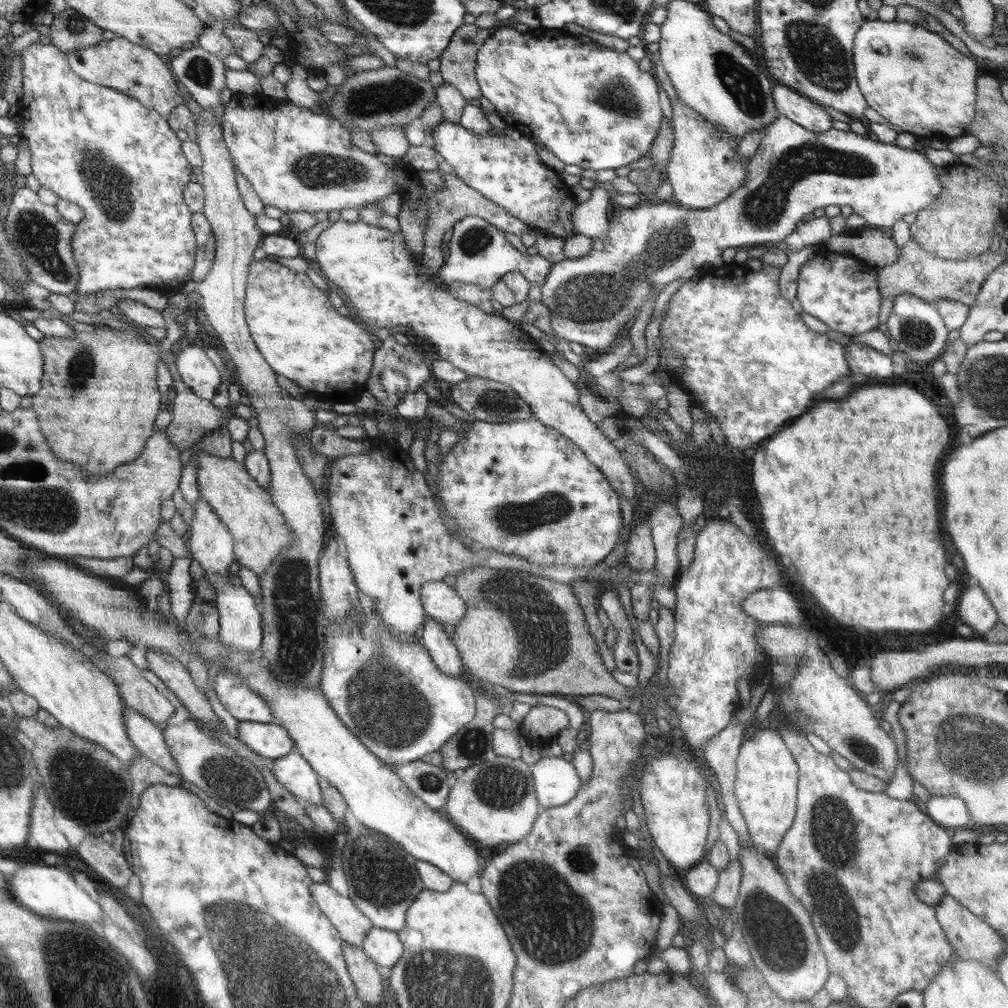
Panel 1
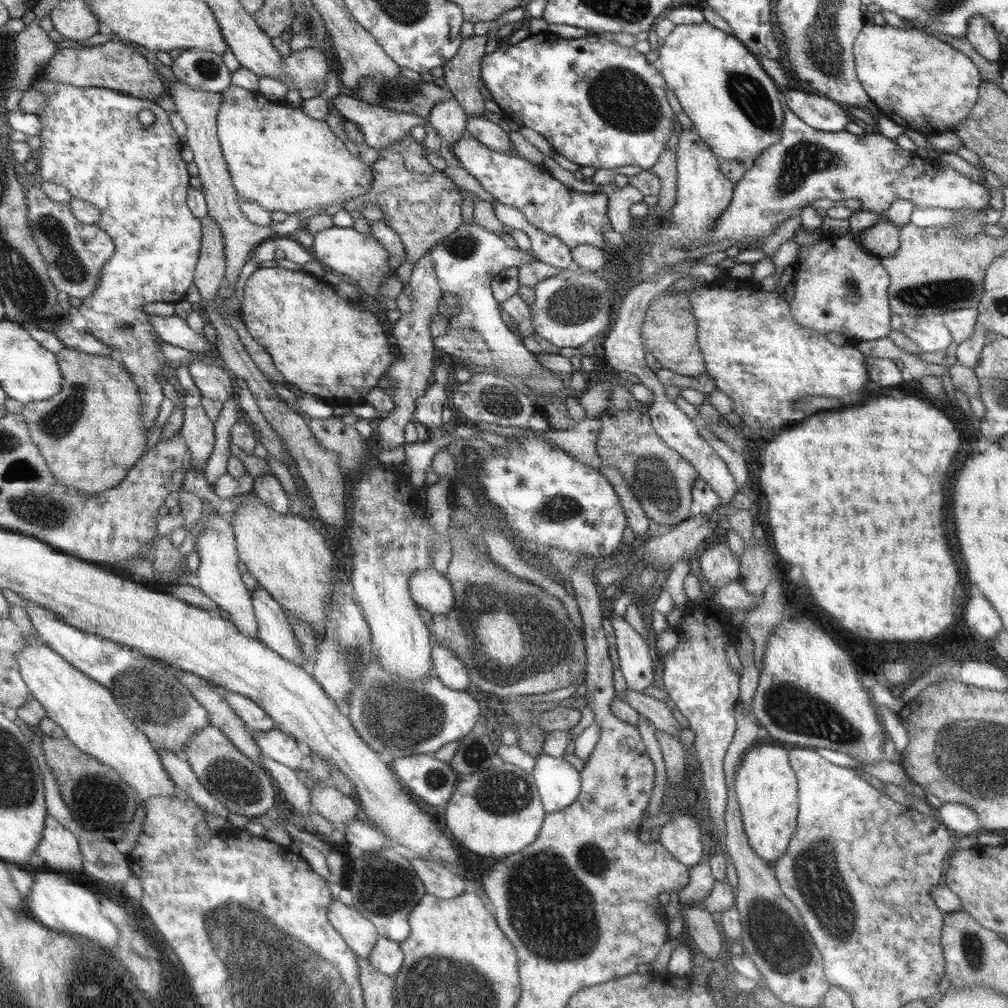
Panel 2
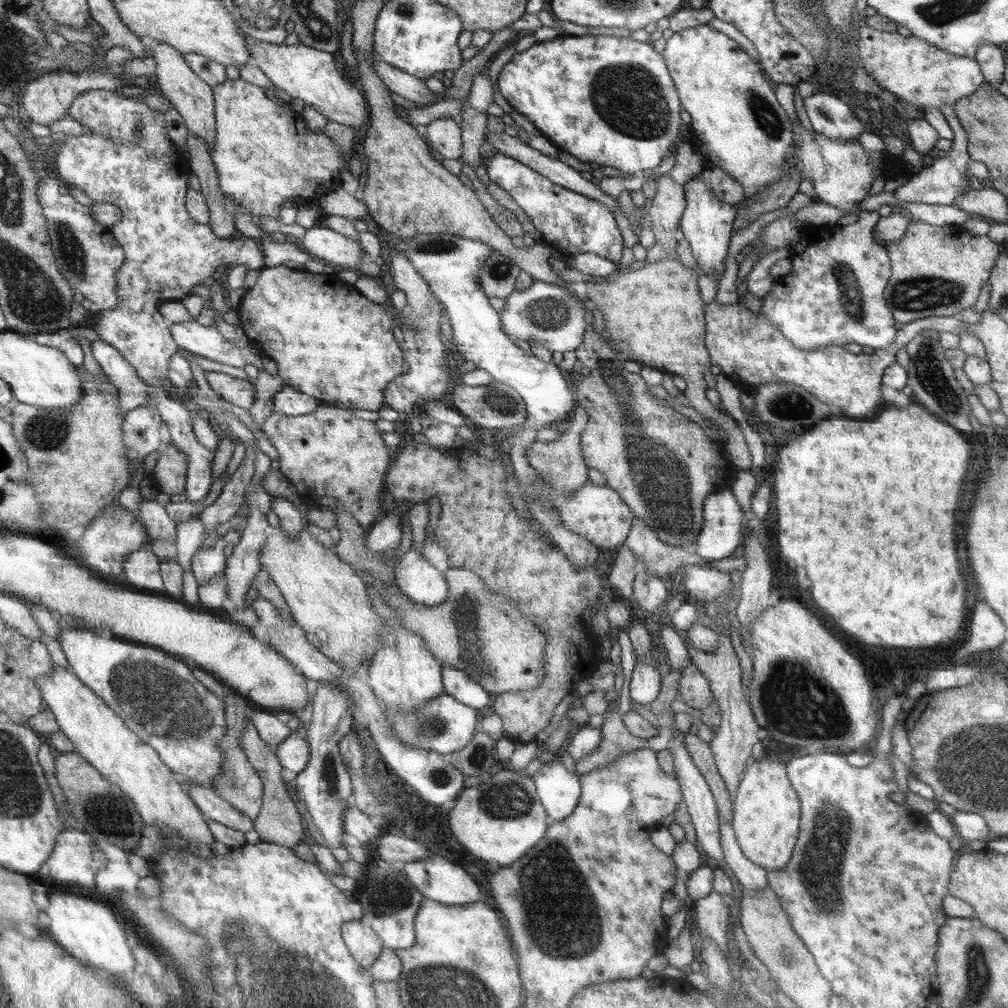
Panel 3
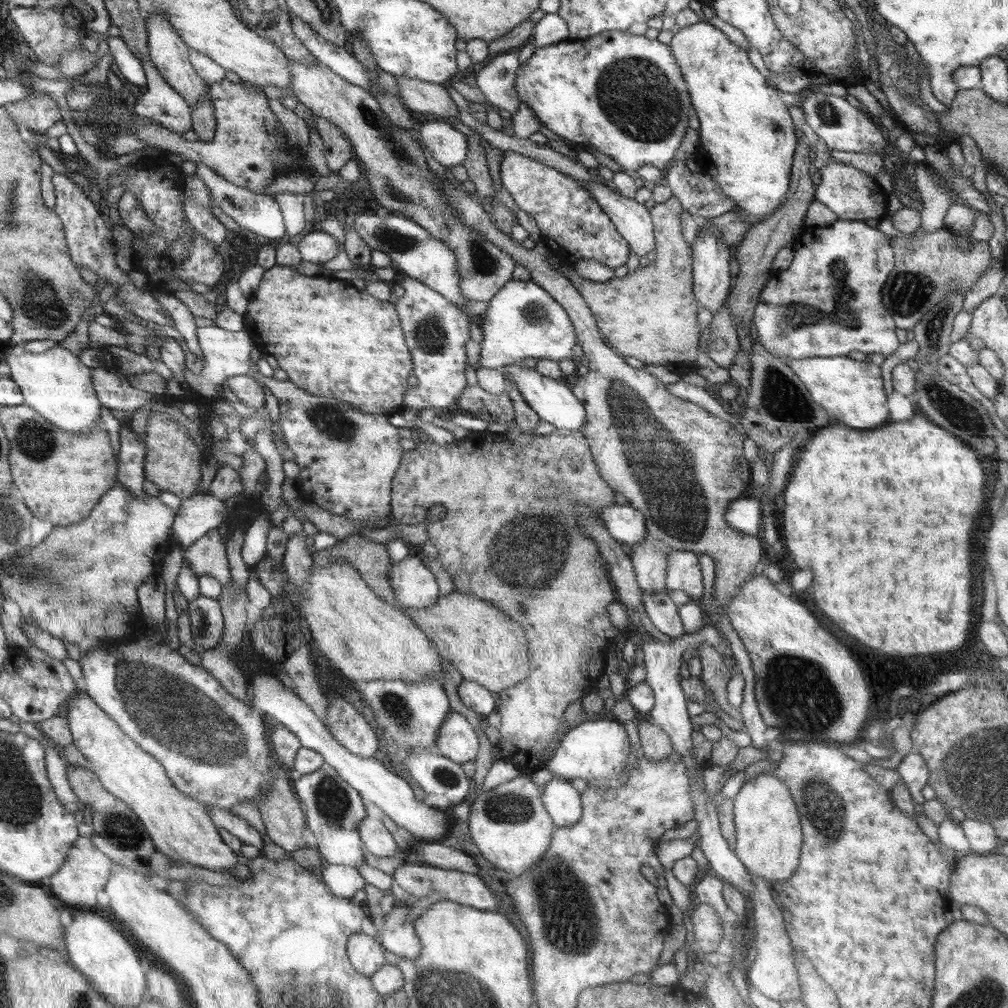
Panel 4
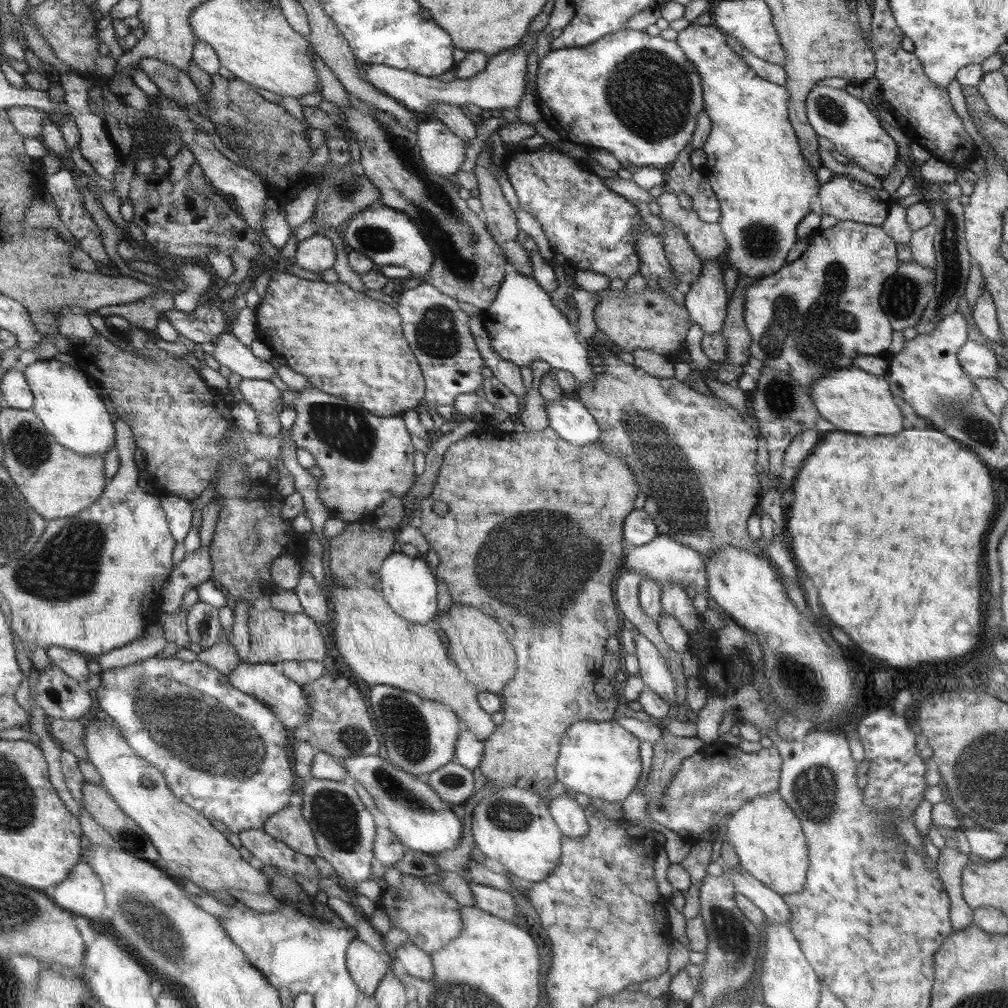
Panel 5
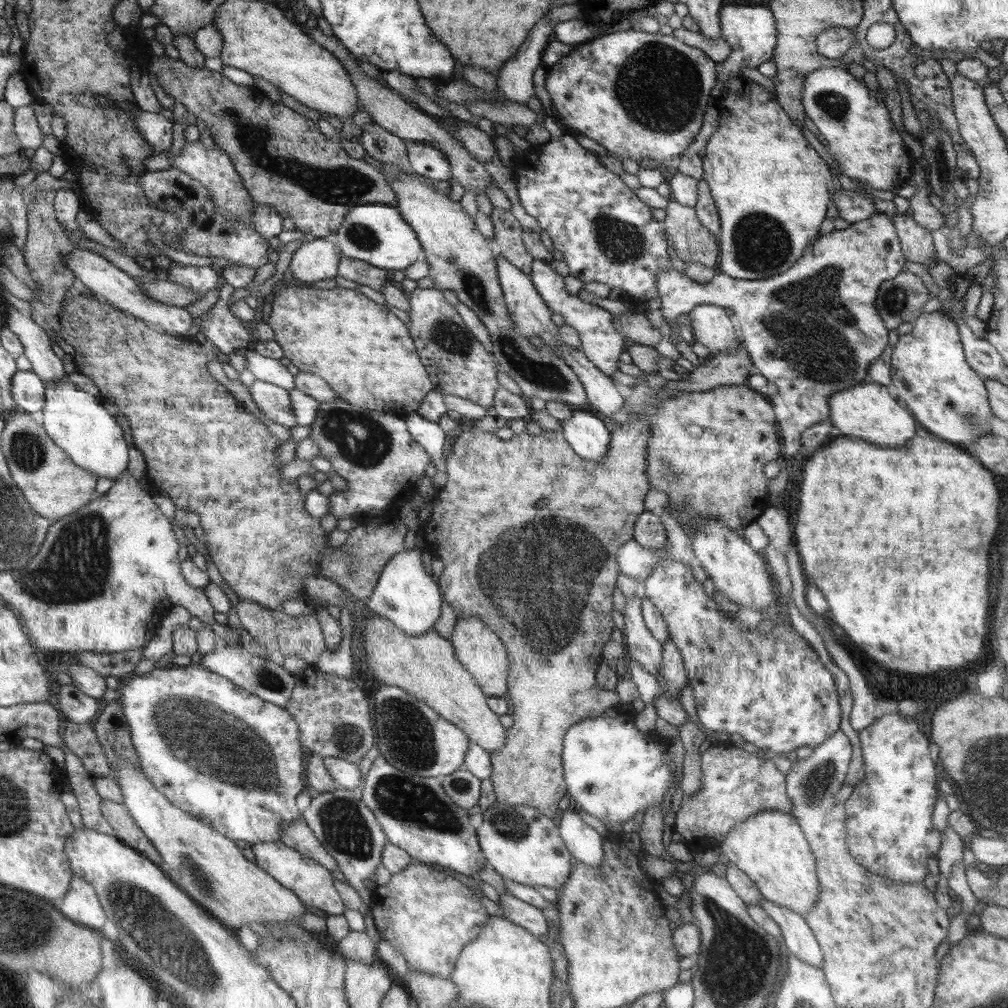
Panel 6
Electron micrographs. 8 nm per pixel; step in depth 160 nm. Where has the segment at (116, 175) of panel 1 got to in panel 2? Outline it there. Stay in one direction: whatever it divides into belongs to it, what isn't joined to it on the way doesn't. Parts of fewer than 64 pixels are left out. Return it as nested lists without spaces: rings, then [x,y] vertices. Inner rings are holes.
[[[56,81],[44,82],[43,90],[48,94],[48,100],[45,107],[38,111],[44,128],[38,134],[41,146],[36,156],[37,177],[41,181],[64,186],[72,198],[93,204],[100,211],[95,226],[113,239],[114,254],[102,266],[97,288],[92,295],[82,299],[78,310],[87,320],[85,331],[110,348],[114,347],[113,357],[123,361],[132,380],[139,385],[139,391],[143,394],[143,423],[150,434],[150,427],[165,397],[158,377],[162,375],[162,364],[170,362],[159,348],[162,340],[154,324],[151,324],[150,314],[141,308],[143,304],[151,302],[175,304],[186,300],[188,288],[195,283],[195,268],[203,244],[203,222],[187,204],[190,174],[180,156],[180,140],[170,126],[168,112],[157,103],[108,88],[82,88]],[[144,109],[152,111],[156,117],[148,127],[138,120],[138,112]]]

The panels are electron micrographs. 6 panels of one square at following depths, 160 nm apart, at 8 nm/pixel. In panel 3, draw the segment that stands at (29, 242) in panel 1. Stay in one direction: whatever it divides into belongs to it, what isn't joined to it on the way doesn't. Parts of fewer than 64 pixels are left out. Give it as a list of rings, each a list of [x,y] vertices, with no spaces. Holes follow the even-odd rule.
[[[51,174],[44,178],[38,186],[37,193],[46,215],[48,230],[51,230],[48,237],[51,238],[52,247],[56,252],[58,267],[74,287],[74,292],[97,304],[100,310],[117,307],[121,300],[115,294],[116,275],[123,265],[125,252],[114,239],[114,235],[108,227],[92,218],[90,209],[78,203],[70,195],[69,188],[57,176]]]

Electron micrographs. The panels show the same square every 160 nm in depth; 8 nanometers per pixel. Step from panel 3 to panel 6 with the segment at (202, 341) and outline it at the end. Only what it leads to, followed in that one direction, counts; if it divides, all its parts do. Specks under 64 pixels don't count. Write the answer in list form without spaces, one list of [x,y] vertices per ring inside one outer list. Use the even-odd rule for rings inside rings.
[[[240,349],[236,353],[246,358],[246,370],[254,375],[255,380],[268,381],[285,389],[294,389],[294,376],[287,369],[287,362],[284,360],[266,357],[256,353],[252,349]]]

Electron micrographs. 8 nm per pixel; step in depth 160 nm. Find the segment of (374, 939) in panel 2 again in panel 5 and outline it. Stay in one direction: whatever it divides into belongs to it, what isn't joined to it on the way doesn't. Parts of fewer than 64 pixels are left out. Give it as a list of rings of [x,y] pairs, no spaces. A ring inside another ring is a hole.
[[[360,939],[353,940],[347,948],[347,967],[356,984],[366,996],[374,996],[384,975],[391,970],[390,963],[384,962],[378,952]]]

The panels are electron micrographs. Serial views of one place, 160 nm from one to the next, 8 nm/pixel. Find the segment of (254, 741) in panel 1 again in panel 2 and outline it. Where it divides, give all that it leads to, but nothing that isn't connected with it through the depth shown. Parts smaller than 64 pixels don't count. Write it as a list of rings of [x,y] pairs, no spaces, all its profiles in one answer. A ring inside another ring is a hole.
[[[277,728],[271,731],[253,731],[252,733],[263,755],[294,770],[301,768],[304,755],[302,755],[296,739]]]

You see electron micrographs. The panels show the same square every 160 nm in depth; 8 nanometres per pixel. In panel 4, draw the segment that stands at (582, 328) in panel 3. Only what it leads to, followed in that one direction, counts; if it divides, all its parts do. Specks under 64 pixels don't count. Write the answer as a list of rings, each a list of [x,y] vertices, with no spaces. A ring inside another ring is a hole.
[[[512,279],[489,303],[488,311],[483,314],[480,368],[499,370],[508,363],[524,362],[525,358],[549,358],[556,362],[573,358],[572,348],[577,335],[574,334],[574,322],[563,305],[543,286],[532,280]]]

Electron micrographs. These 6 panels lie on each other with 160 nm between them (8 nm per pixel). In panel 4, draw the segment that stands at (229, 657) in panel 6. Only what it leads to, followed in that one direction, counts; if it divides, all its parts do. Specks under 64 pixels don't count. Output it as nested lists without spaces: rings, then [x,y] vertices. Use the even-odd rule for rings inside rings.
[[[255,673],[248,679],[249,697],[254,709],[264,712],[270,719],[276,719],[299,739],[302,746],[315,750],[324,757],[326,763],[331,764],[349,785],[352,785],[365,800],[374,802],[381,808],[400,828],[406,828],[410,834],[414,834],[420,840],[436,840],[446,834],[448,830],[448,818],[444,812],[434,810],[422,802],[416,800],[414,790],[410,784],[396,776],[394,770],[386,770],[378,762],[378,757],[358,758],[344,745],[335,739],[331,731],[326,728],[320,718],[312,712],[306,701],[302,699],[292,688],[286,688],[278,677],[270,673]]]

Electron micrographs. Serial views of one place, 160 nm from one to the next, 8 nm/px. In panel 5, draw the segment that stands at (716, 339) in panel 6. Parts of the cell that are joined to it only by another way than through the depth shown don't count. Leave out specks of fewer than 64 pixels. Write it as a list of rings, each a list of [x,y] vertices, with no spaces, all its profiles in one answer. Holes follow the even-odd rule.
[[[708,259],[702,261],[703,265],[699,277],[691,283],[691,287],[685,290],[685,307],[689,312],[692,322],[699,324],[705,334],[721,331],[727,315],[728,299],[724,287],[723,271],[720,261]]]

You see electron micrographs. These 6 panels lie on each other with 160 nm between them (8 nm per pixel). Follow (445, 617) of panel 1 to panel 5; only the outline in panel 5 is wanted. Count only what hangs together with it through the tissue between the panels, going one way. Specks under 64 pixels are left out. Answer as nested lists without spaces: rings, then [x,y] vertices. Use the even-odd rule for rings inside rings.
[[[393,552],[381,564],[380,580],[382,584],[380,592],[386,598],[388,605],[404,619],[426,625],[426,622],[430,622],[438,612],[438,606],[436,606],[438,580],[432,574],[432,568],[424,560],[410,558],[401,552]]]

